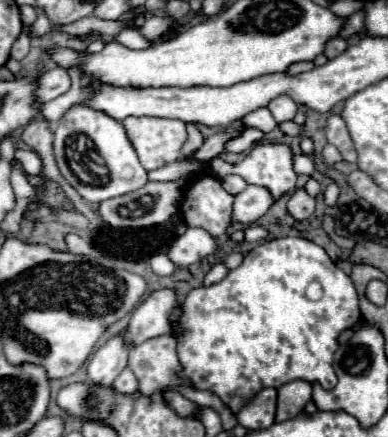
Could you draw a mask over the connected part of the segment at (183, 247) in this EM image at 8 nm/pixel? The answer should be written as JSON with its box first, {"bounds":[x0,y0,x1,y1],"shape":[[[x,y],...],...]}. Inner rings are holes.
{"bounds":[167,227,217,267],"shape":[[[191,227],[171,243],[167,255],[177,267],[189,267],[205,259],[207,255],[215,253],[215,249],[217,249],[215,239],[207,231]]]}

